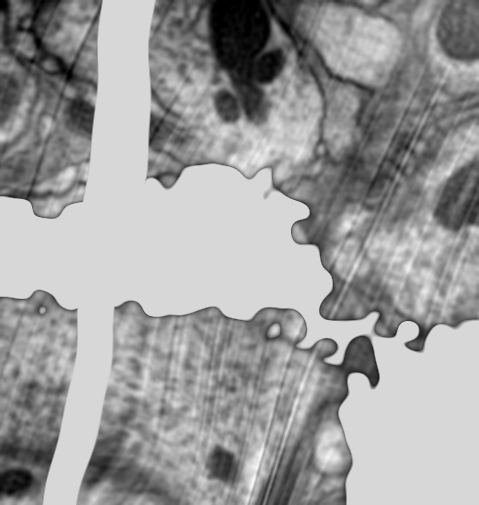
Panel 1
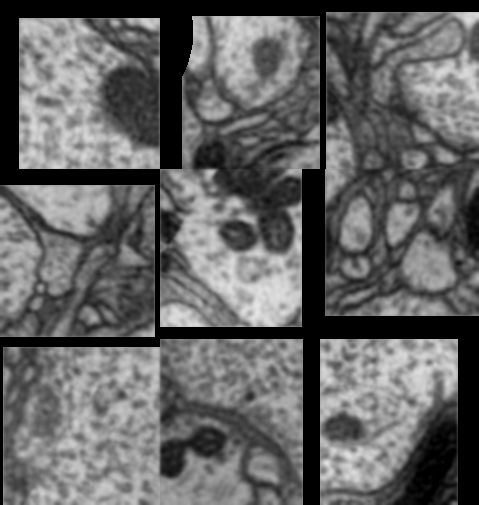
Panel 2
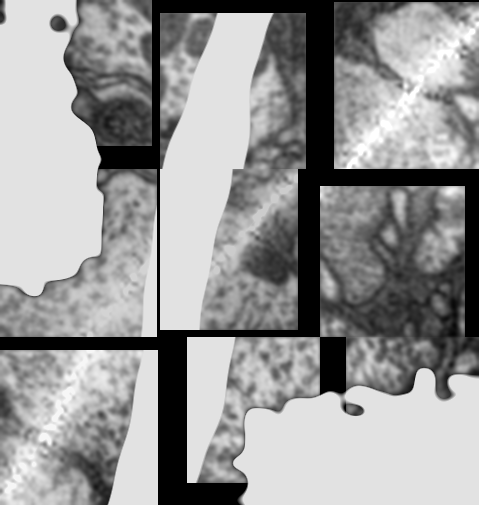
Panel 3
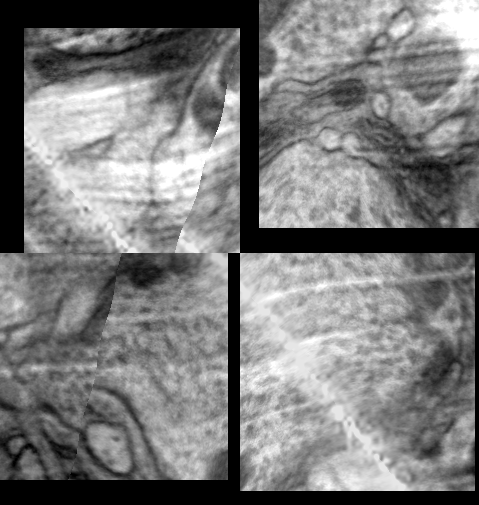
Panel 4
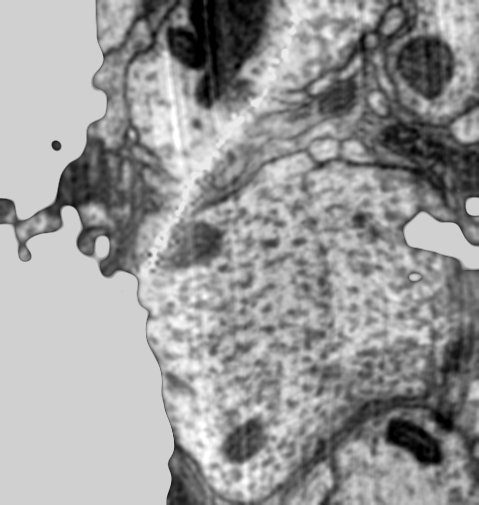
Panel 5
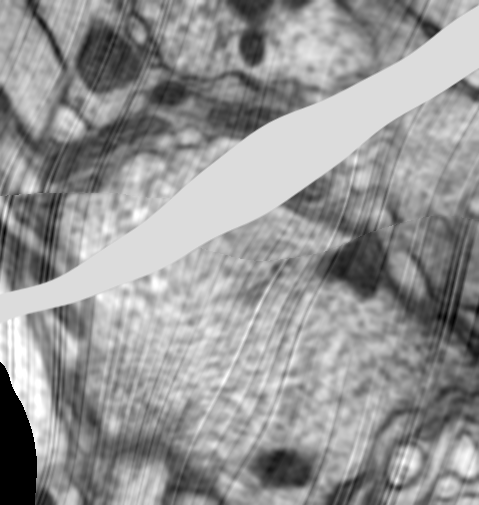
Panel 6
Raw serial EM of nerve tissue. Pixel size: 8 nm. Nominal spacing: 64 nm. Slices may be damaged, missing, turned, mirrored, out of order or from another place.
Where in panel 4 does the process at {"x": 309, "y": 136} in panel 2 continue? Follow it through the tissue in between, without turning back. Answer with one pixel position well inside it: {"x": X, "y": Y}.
{"x": 351, "y": 143}

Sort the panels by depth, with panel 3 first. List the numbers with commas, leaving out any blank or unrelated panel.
3, 6, 4, 5, 1, 2

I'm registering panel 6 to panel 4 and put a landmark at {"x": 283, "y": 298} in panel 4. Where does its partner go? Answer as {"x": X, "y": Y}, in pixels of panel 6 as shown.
{"x": 196, "y": 345}

